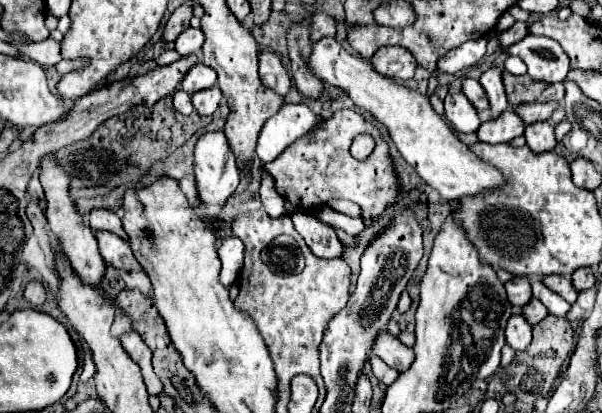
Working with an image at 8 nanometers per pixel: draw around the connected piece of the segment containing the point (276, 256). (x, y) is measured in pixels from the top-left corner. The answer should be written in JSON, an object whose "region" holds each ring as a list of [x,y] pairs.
{"region":[[[289,235],[275,237],[263,249],[263,261],[271,267],[271,271],[275,275],[293,275],[303,269],[303,255],[299,251],[299,245]]]}

